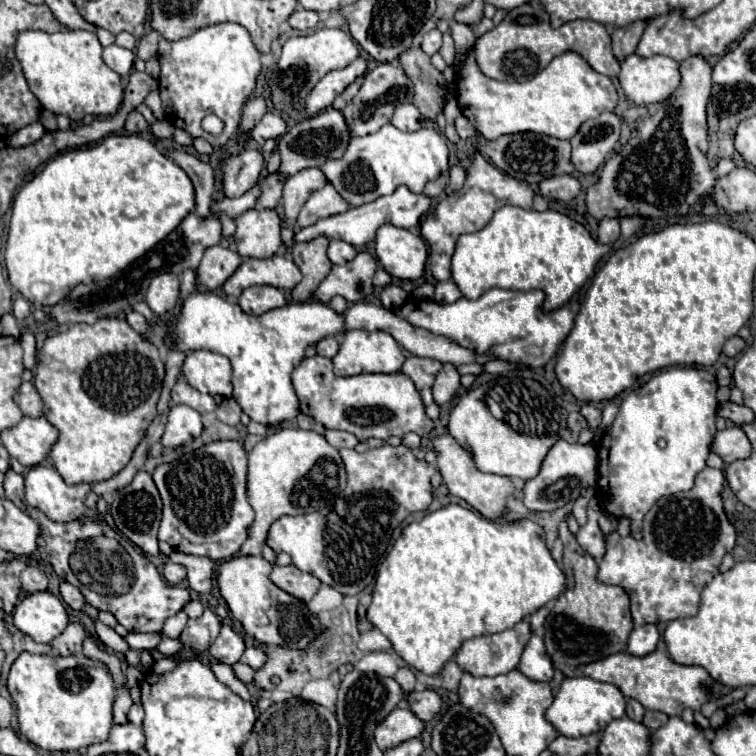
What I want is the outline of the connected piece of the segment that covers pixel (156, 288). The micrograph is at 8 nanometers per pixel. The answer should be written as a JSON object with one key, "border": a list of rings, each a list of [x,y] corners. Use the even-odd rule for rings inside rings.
{"border":[[[164,272],[152,278],[146,292],[146,302],[156,316],[164,316],[178,304],[180,296],[180,278],[172,272]]]}

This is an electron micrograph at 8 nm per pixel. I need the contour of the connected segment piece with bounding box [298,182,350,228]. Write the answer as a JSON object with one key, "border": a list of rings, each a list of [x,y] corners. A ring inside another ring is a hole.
{"border":[[[326,182],[304,204],[304,208],[298,216],[298,226],[302,228],[302,226],[308,226],[308,224],[314,224],[320,218],[342,214],[346,210],[350,210],[350,204],[336,192],[336,188],[330,182]]]}

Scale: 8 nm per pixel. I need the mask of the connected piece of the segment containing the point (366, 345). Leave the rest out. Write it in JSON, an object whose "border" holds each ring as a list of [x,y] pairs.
{"border":[[[352,330],[344,334],[332,362],[336,376],[356,376],[364,372],[400,372],[404,358],[404,350],[390,334]]]}

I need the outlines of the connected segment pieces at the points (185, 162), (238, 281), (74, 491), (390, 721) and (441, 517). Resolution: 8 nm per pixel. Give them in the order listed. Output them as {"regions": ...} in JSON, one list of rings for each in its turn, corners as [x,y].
{"regions":[[[[164,152],[164,154],[170,156],[192,180],[194,190],[196,190],[196,214],[208,216],[210,204],[212,204],[212,192],[214,192],[212,168],[188,152]]],[[[274,254],[270,258],[248,258],[240,268],[224,282],[226,296],[238,298],[242,288],[254,284],[268,284],[284,290],[292,290],[300,282],[300,270],[290,256]]],[[[38,464],[24,472],[26,502],[42,510],[54,522],[72,522],[84,516],[88,484],[66,486],[50,464]]],[[[394,708],[378,726],[374,728],[374,740],[380,750],[396,746],[412,736],[420,736],[422,720],[418,720],[410,710]]],[[[450,504],[450,506],[444,506],[444,508],[436,510],[436,512],[426,514],[420,522],[418,520],[410,522],[402,530],[402,536],[394,542],[392,552],[388,554],[388,558],[380,566],[380,572],[378,572],[378,578],[376,578],[376,584],[374,584],[374,600],[372,600],[370,608],[368,608],[368,620],[392,642],[392,646],[394,646],[398,656],[402,656],[416,670],[420,670],[420,672],[424,672],[428,676],[434,676],[436,672],[440,672],[444,662],[450,660],[456,654],[456,650],[462,646],[464,640],[474,638],[474,636],[484,636],[484,634],[494,634],[494,632],[508,630],[514,624],[522,622],[532,612],[536,612],[538,608],[542,608],[544,604],[556,600],[564,590],[566,590],[566,576],[562,574],[562,570],[554,562],[550,550],[546,548],[546,534],[544,534],[544,528],[540,524],[536,524],[536,522],[532,522],[528,518],[520,518],[520,520],[512,520],[512,522],[496,522],[496,520],[484,518],[478,512],[462,508],[458,504]]]]}

